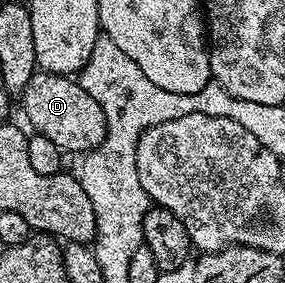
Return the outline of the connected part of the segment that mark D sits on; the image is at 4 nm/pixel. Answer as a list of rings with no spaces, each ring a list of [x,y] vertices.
[[[34,73],[31,83],[27,83],[19,101],[25,108],[25,117],[33,124],[33,133],[42,133],[55,143],[66,154],[79,153],[85,155],[90,150],[100,147],[108,133],[108,119],[103,113],[103,107],[83,91],[80,80],[59,73]]]

